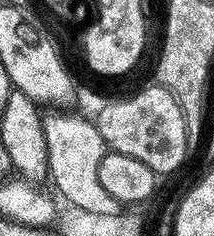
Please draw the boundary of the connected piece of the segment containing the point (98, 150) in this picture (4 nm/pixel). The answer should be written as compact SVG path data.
M51 111L43 119L45 147L49 151L50 184L53 183L54 191L61 192L75 206L90 214L117 215L121 211L121 202L101 187L101 159L108 148L99 126L94 120L86 121L75 113L67 112L71 111Z

